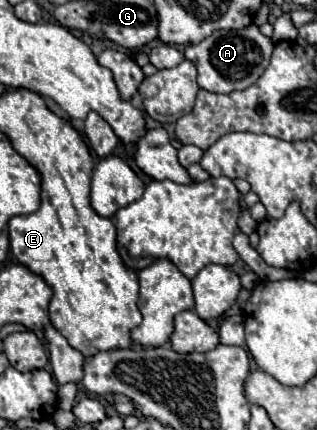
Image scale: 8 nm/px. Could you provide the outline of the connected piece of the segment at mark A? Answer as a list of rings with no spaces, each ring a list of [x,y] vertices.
[[[247,25],[245,29],[219,29],[201,43],[185,47],[185,59],[197,65],[197,85],[211,93],[231,93],[251,87],[269,65],[273,53],[273,41],[265,37],[259,27]]]

